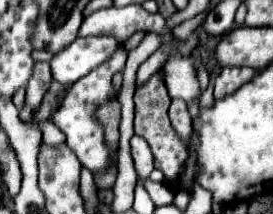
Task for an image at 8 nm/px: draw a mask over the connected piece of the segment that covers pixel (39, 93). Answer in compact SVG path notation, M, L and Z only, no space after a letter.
M38 61L25 88L25 105L19 112L19 118L25 124L33 124L33 109L40 105L45 93L53 81L49 62Z

